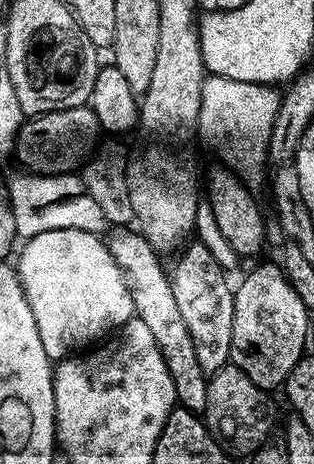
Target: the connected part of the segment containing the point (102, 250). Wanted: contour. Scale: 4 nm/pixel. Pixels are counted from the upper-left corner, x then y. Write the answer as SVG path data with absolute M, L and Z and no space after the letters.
M54 229L50 233L38 233L38 237L27 240L23 246L19 248L20 284L26 293L26 301L30 301L30 313L34 313L38 337L42 337L42 349L46 349L48 359L67 359L73 353L111 336L135 316L136 309L126 277L100 235L86 233L82 229Z

